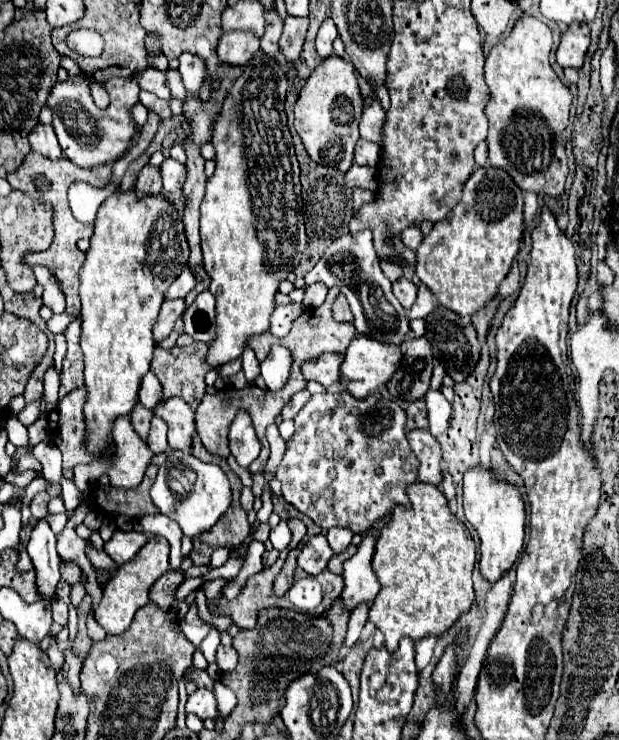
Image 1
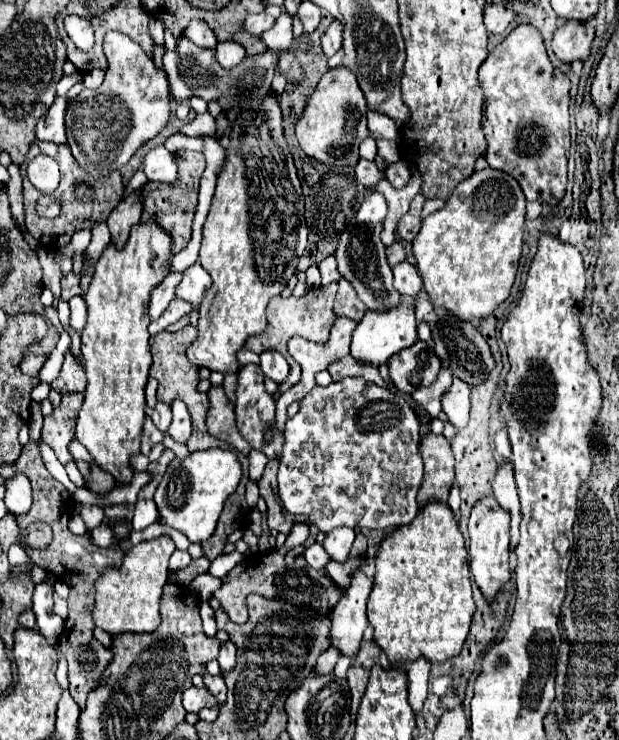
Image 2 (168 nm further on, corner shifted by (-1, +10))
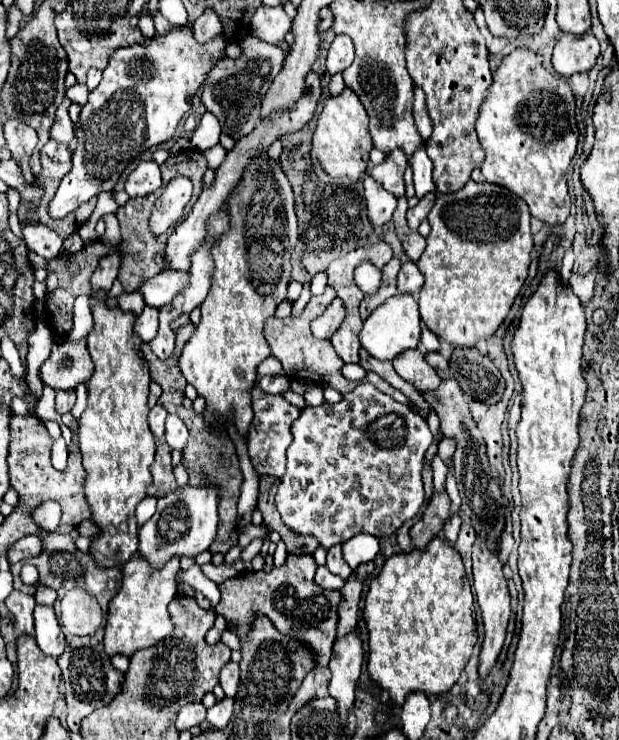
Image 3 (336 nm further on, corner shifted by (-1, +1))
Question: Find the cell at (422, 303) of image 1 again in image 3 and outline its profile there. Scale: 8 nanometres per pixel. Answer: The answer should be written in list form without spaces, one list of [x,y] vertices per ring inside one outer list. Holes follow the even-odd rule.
[[[423,327],[423,331],[421,331],[419,349],[423,349],[423,351],[439,351],[439,337],[427,327]]]

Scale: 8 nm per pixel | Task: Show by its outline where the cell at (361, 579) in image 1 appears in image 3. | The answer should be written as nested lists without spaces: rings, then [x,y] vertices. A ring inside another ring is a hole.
[[[351,631],[343,637],[337,637],[329,661],[329,669],[333,673],[329,683],[329,695],[337,699],[337,711],[341,711],[341,719],[347,719],[347,715],[353,709],[355,687],[361,675],[361,663],[363,663],[361,633]]]

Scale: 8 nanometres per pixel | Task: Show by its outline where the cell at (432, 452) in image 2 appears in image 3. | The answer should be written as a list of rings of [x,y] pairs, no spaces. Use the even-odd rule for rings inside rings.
[[[433,491],[431,499],[427,503],[427,509],[423,513],[423,519],[419,523],[415,523],[409,531],[413,545],[417,549],[423,549],[429,543],[429,539],[433,539],[435,535],[441,533],[443,525],[449,519],[449,507],[451,507],[449,495],[445,491]]]

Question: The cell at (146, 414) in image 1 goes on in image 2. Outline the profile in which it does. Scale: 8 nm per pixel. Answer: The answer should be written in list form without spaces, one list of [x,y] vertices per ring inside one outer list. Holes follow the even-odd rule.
[[[147,416],[147,420],[145,420],[145,430],[143,430],[143,440],[141,440],[141,452],[143,452],[145,456],[149,456],[151,448],[153,448],[155,444],[163,442],[163,438],[165,438],[165,434],[163,434],[161,430],[157,430],[157,428],[153,426],[151,418]]]

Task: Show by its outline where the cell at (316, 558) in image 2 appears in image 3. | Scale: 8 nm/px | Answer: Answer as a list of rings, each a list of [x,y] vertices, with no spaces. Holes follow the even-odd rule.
[[[325,565],[317,567],[315,581],[317,581],[323,589],[341,589],[341,587],[343,587],[343,583],[345,583],[339,575],[333,575]]]

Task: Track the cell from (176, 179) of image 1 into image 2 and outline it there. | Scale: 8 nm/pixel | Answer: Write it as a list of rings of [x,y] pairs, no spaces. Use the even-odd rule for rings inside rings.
[[[157,146],[147,152],[147,156],[143,158],[143,172],[147,180],[155,182],[173,182],[177,178],[177,166],[165,146]]]

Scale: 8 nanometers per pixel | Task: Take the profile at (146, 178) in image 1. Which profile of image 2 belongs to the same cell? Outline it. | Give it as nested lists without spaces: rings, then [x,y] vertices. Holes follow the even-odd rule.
[[[133,192],[125,200],[121,200],[113,208],[113,214],[109,214],[109,218],[107,218],[107,224],[111,230],[111,244],[115,248],[125,246],[125,242],[129,238],[129,230],[135,224],[139,224],[139,218],[141,218],[141,196],[137,192]]]

